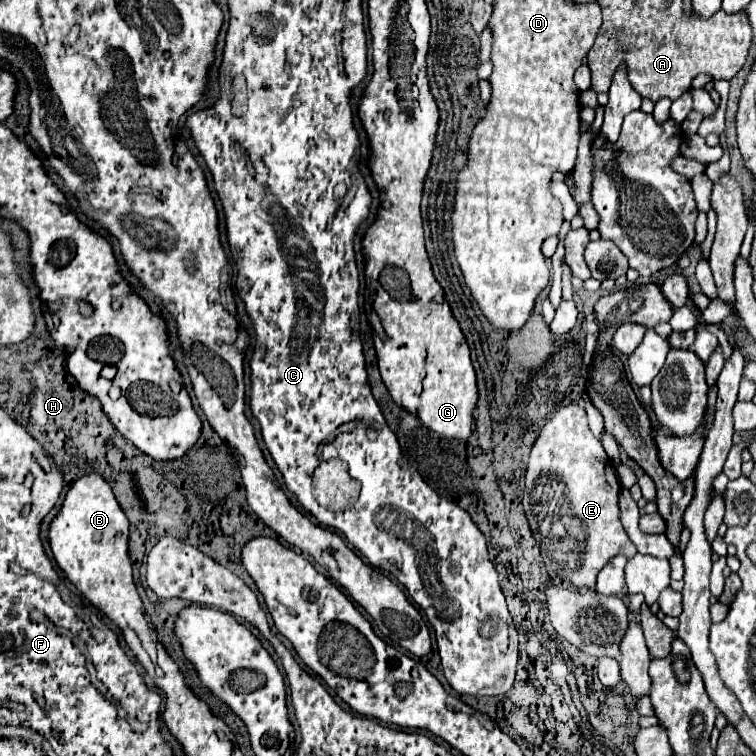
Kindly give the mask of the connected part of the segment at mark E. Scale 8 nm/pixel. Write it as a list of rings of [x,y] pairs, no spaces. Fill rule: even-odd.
[[[578,403],[558,409],[534,441],[522,497],[532,535],[540,545],[542,561],[552,577],[568,581],[578,589],[586,587],[594,591],[598,571],[614,555],[636,555],[636,547],[620,523],[618,493],[620,481],[616,469],[608,461],[600,439],[592,435],[586,411]]]

